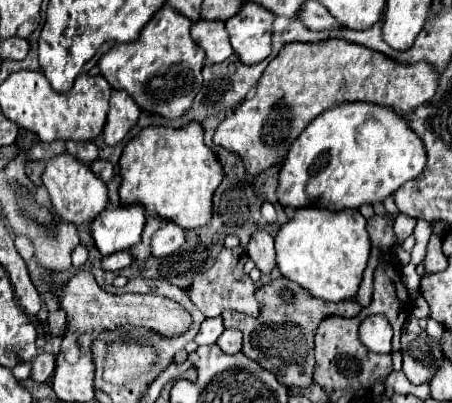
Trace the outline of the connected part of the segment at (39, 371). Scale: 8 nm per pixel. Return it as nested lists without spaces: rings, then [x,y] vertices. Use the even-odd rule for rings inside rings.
[[[39,353],[33,361],[33,371],[31,371],[31,379],[39,381],[39,383],[45,383],[53,371],[55,371],[55,355],[49,355],[49,353]]]

